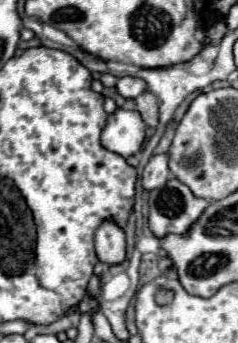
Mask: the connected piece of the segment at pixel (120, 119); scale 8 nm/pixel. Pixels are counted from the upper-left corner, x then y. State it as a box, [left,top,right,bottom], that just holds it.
[101,108,147,158]

